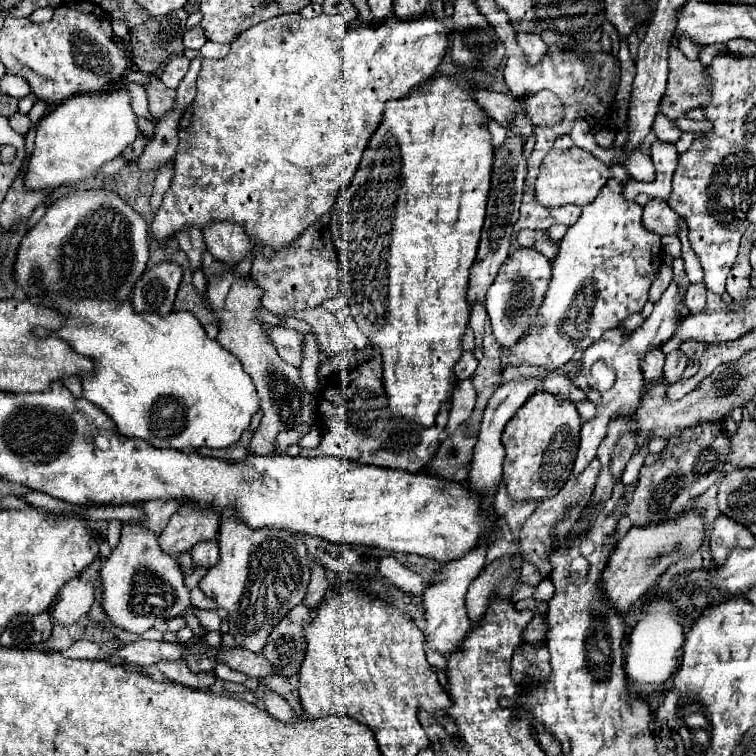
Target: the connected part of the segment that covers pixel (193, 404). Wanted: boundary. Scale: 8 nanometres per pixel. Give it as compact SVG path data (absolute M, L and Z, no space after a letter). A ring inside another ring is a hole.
M55 296L41 298L45 304L53 304L67 314L67 324L59 330L57 336L67 340L75 352L91 356L95 360L95 374L83 378L83 396L105 410L115 422L117 430L123 436L139 438L149 442L155 448L175 448L175 450L197 450L197 448L227 448L235 444L243 430L249 428L251 416L259 410L259 396L251 378L243 372L239 358L233 352L223 348L217 340L211 340L201 326L201 322L191 312L171 312L169 316L159 314L139 314L131 308L129 302L121 306L117 302L99 302L99 300L65 300ZM173 396L187 406L187 424L185 428L167 438L157 438L151 434L151 412L157 400Z

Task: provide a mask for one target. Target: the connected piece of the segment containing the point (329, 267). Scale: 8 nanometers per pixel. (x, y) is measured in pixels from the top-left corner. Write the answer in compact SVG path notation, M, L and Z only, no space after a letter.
M317 222L281 252L259 248L253 258L251 280L255 280L255 284L263 290L261 304L273 314L321 306L323 300L337 296L339 290L337 250L331 240L331 232L321 222Z

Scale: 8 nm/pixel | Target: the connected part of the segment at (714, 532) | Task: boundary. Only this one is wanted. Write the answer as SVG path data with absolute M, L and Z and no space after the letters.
M719 514L715 518L715 524L709 534L711 556L713 556L715 564L723 564L731 548L735 548L735 546L749 548L753 544L753 540L755 540L755 536L747 528L743 528L741 524L735 524L735 520Z

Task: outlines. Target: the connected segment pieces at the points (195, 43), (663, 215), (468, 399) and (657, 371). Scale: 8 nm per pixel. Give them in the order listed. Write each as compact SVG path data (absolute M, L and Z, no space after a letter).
M195 26L183 34L185 50L199 50L205 42L207 42L207 38L205 38L205 32L201 30L201 26Z
M651 198L649 204L643 208L643 226L659 236L677 234L681 222L683 218L673 208L669 208L665 200Z
M459 380L451 398L451 412L449 412L449 422L447 422L449 434L453 434L455 428L471 416L473 406L475 406L475 388L471 380Z
M661 348L647 352L647 356L643 358L643 378L647 380L647 384L653 384L663 378L663 362L665 354L661 352Z

